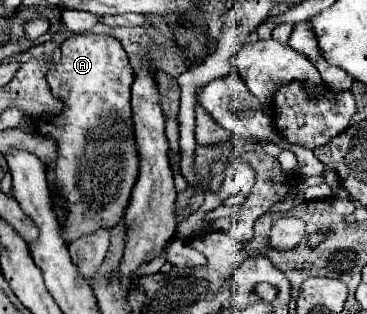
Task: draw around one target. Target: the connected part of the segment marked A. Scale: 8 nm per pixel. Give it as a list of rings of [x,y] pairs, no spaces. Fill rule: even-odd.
[[[72,34],[60,44],[60,50],[60,64],[46,74],[46,80],[52,94],[66,106],[60,116],[38,118],[36,128],[58,144],[56,168],[48,176],[56,180],[60,196],[68,200],[62,236],[72,242],[100,226],[112,228],[128,206],[138,174],[130,112],[134,72],[124,48],[110,34]]]

